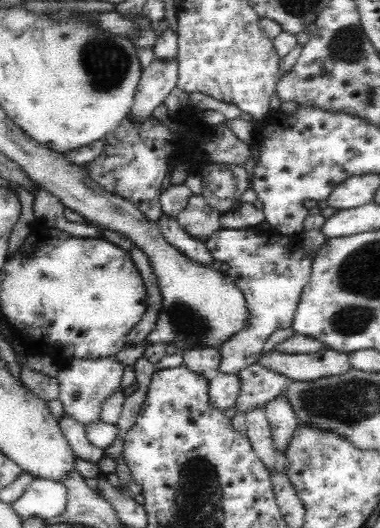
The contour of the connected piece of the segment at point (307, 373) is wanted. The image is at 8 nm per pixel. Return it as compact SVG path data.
M272 349L262 353L256 362L270 371L284 374L288 382L308 382L344 375L353 368L349 354L328 349L308 355L286 354Z

